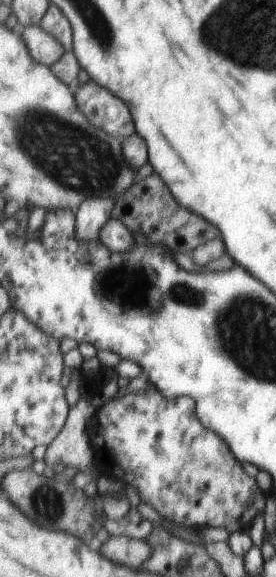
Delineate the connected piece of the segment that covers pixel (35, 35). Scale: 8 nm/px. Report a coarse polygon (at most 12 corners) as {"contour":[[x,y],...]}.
{"contour":[[42,25],[19,27],[36,61],[53,66],[68,52]]}

